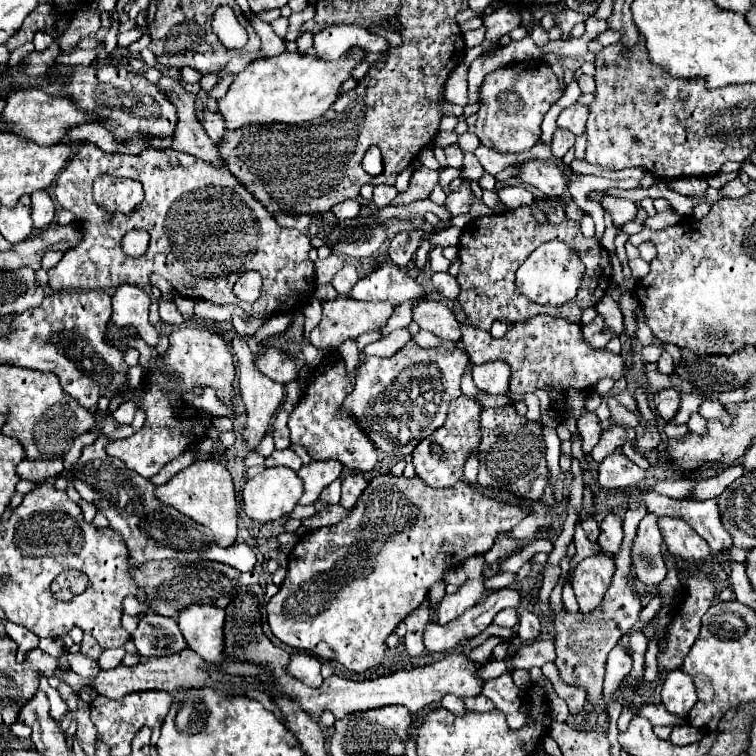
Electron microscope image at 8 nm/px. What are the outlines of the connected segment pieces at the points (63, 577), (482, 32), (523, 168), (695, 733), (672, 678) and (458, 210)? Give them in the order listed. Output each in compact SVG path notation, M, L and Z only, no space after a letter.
M64 571L52 581L52 593L54 593L56 599L70 601L76 595L84 593L86 585L88 585L88 579L86 579L84 573L80 573L80 571Z
M478 27L478 29L470 29L464 33L464 41L466 41L466 47L474 47L474 45L480 45L486 37L486 27Z
M526 161L520 165L518 177L524 183L530 183L538 187L544 197L562 197L568 189L564 173L550 163L540 163L540 161Z
M691 725L676 726L672 729L670 741L676 743L676 745L688 745L688 743L699 741L703 736L704 732L701 729Z
M680 669L670 671L664 685L662 685L662 703L674 715L686 715L690 707L696 703L696 687L690 675L682 673Z
M462 183L462 187L458 189L458 191L454 191L454 193L450 193L448 197L446 197L446 203L444 203L444 207L448 209L448 213L452 215L452 217L458 217L458 215L464 215L464 213L468 213L468 209L470 209L470 193L472 193L472 189L470 189L470 183Z

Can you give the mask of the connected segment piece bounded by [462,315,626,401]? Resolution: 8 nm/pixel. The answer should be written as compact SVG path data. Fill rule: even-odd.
M536 315L526 323L514 323L508 327L502 339L494 339L488 331L472 325L462 325L462 337L472 363L502 359L512 367L510 389L514 393L514 401L518 401L524 393L544 389L544 385L554 385L560 391L564 391L568 385L586 389L588 385L598 383L602 377L620 379L626 373L626 363L620 355L608 353L606 349L592 349L582 341L582 329L578 325L566 323L564 319L554 319L550 315Z

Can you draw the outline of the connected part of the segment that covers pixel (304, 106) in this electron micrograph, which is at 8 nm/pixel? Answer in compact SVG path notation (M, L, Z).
M352 47L336 61L298 51L252 61L236 75L228 93L218 101L226 129L238 129L250 123L300 123L322 117L336 103L342 83L352 77L354 67L364 63L364 57L366 51L362 47Z

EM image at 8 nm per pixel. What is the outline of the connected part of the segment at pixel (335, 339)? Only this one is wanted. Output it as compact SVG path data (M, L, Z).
M338 295L334 301L328 301L322 307L324 315L322 321L312 329L310 343L324 353L328 353L330 349L338 349L346 339L356 339L362 333L370 331L382 333L386 329L390 315L394 313L394 305L390 303L358 303L356 299L346 299L344 295Z

